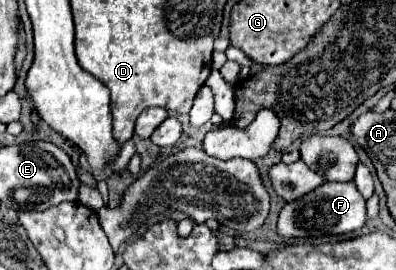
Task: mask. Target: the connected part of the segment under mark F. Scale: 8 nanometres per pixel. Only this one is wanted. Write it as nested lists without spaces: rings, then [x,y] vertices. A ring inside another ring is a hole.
[[[326,181],[310,195],[304,195],[294,203],[284,205],[278,219],[278,233],[282,237],[324,237],[356,231],[364,223],[366,223],[366,199],[360,195],[354,181],[348,183]]]

